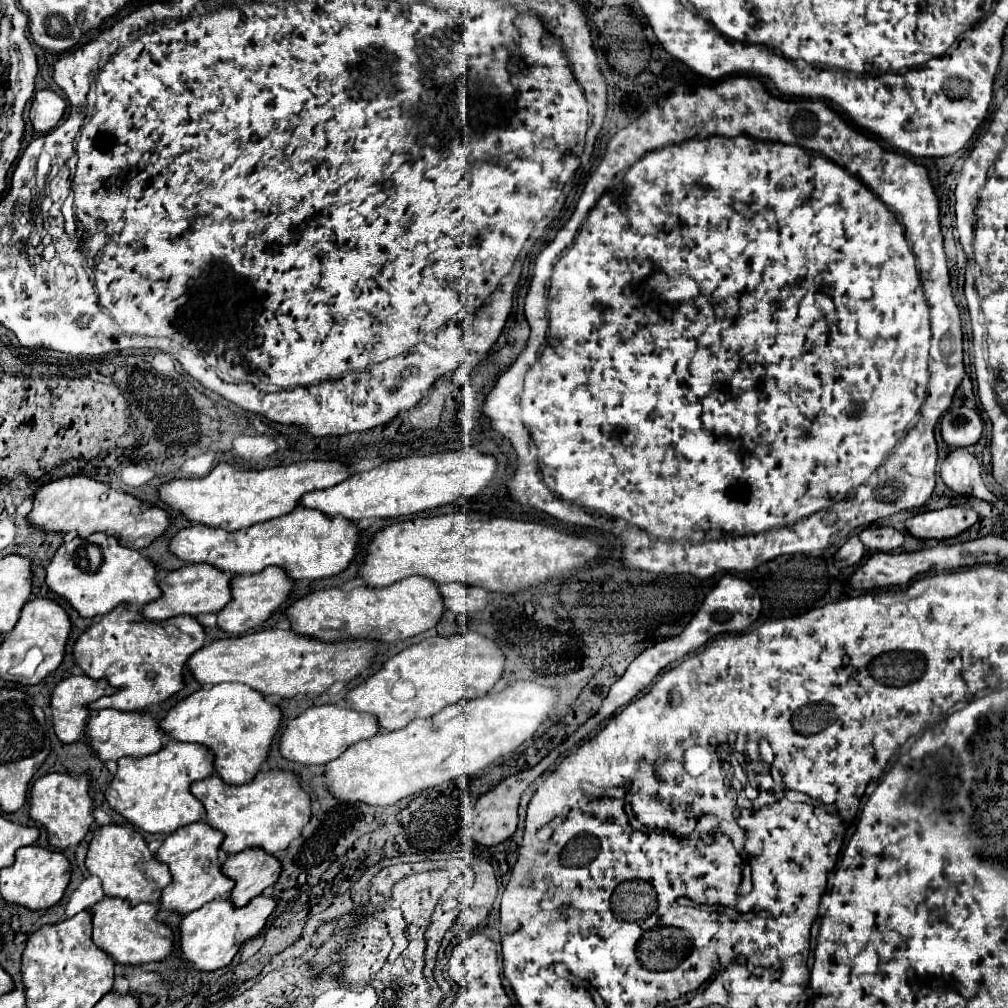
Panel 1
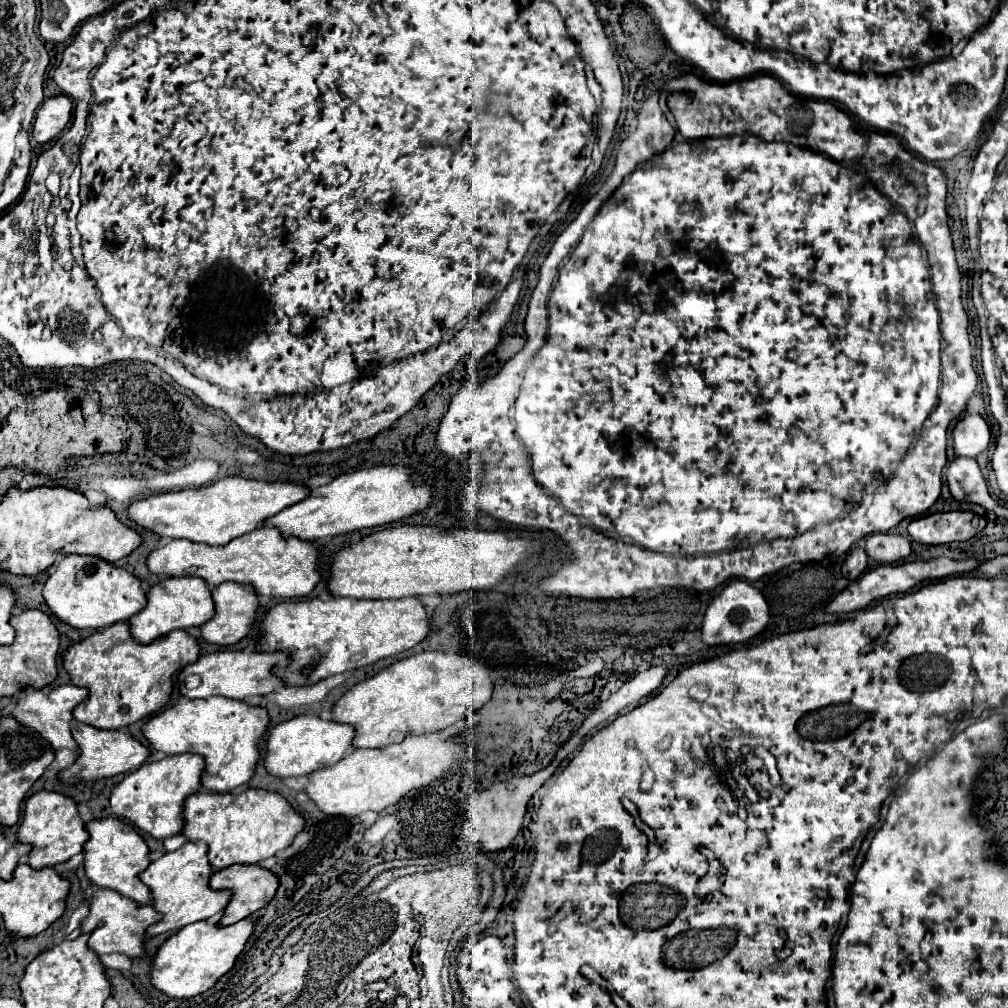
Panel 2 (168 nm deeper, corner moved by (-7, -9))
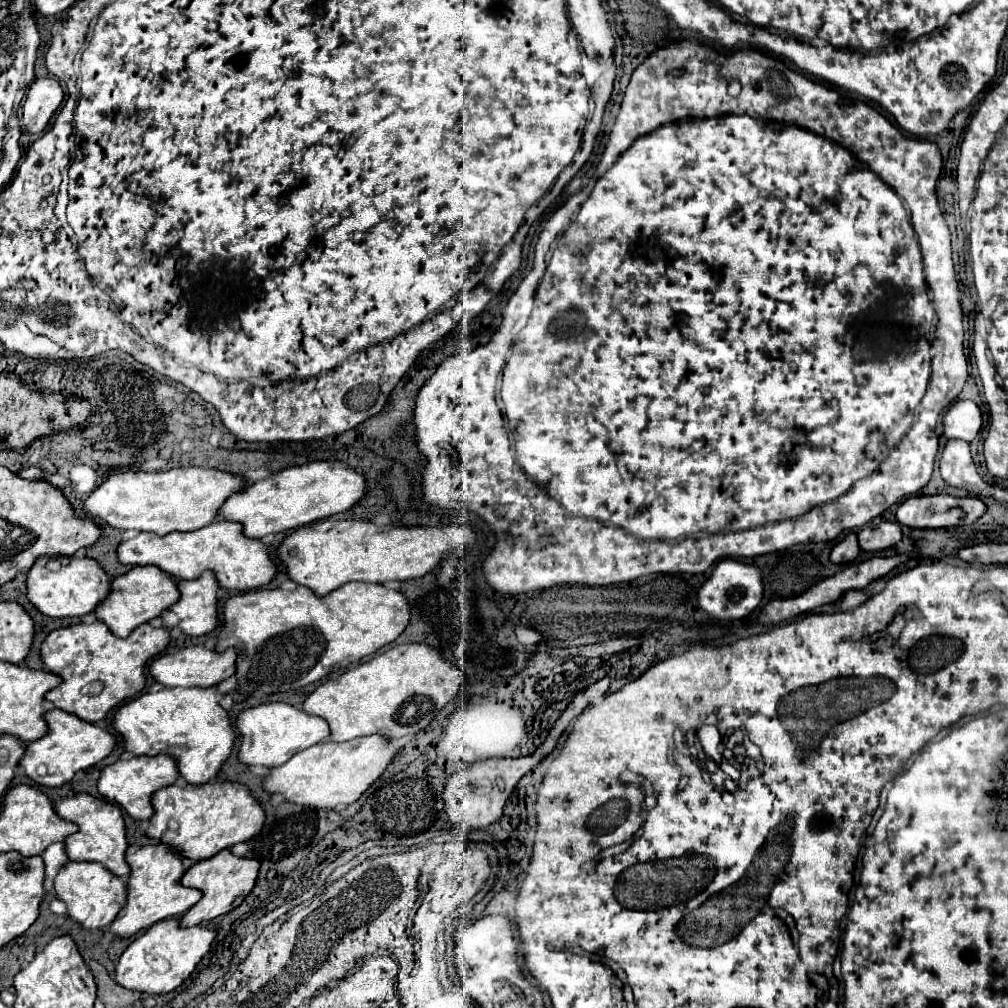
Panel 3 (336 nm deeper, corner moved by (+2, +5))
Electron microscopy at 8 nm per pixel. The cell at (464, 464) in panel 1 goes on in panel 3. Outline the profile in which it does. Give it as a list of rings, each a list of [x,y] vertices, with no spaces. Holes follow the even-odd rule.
[[[311,462],[285,468],[271,478],[259,480],[253,486],[239,490],[223,502],[219,520],[239,522],[247,538],[263,538],[267,534],[289,532],[311,522],[329,518],[357,504],[367,492],[365,476],[345,466],[343,462]]]

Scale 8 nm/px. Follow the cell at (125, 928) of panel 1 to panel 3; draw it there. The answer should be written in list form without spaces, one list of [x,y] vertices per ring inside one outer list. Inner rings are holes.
[[[67,862],[61,866],[61,870],[55,876],[55,894],[61,902],[67,906],[67,914],[79,922],[87,930],[107,928],[121,906],[125,906],[127,900],[127,884],[123,878],[113,876],[109,870],[105,870],[101,864],[93,862]]]

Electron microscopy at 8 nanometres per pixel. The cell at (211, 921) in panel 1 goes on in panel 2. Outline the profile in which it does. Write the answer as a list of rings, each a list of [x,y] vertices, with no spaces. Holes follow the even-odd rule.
[[[244,918],[234,926],[218,926],[208,920],[184,926],[158,948],[150,970],[150,982],[160,992],[178,1000],[186,1000],[210,990],[224,974],[234,968],[234,962],[252,936],[254,926],[254,918]]]

